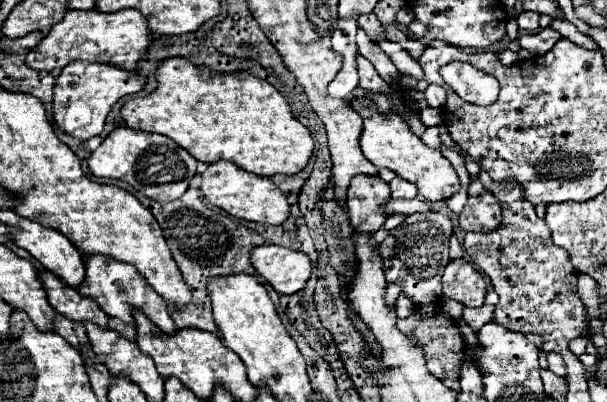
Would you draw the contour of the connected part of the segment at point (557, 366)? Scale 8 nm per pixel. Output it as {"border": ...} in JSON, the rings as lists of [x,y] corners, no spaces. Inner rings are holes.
{"border":[[[550,352],[550,354],[548,354],[548,364],[550,364],[550,370],[556,372],[556,376],[560,376],[560,378],[566,378],[566,376],[568,376],[568,372],[566,372],[566,362],[564,362],[564,358],[562,358],[560,354]]]}

